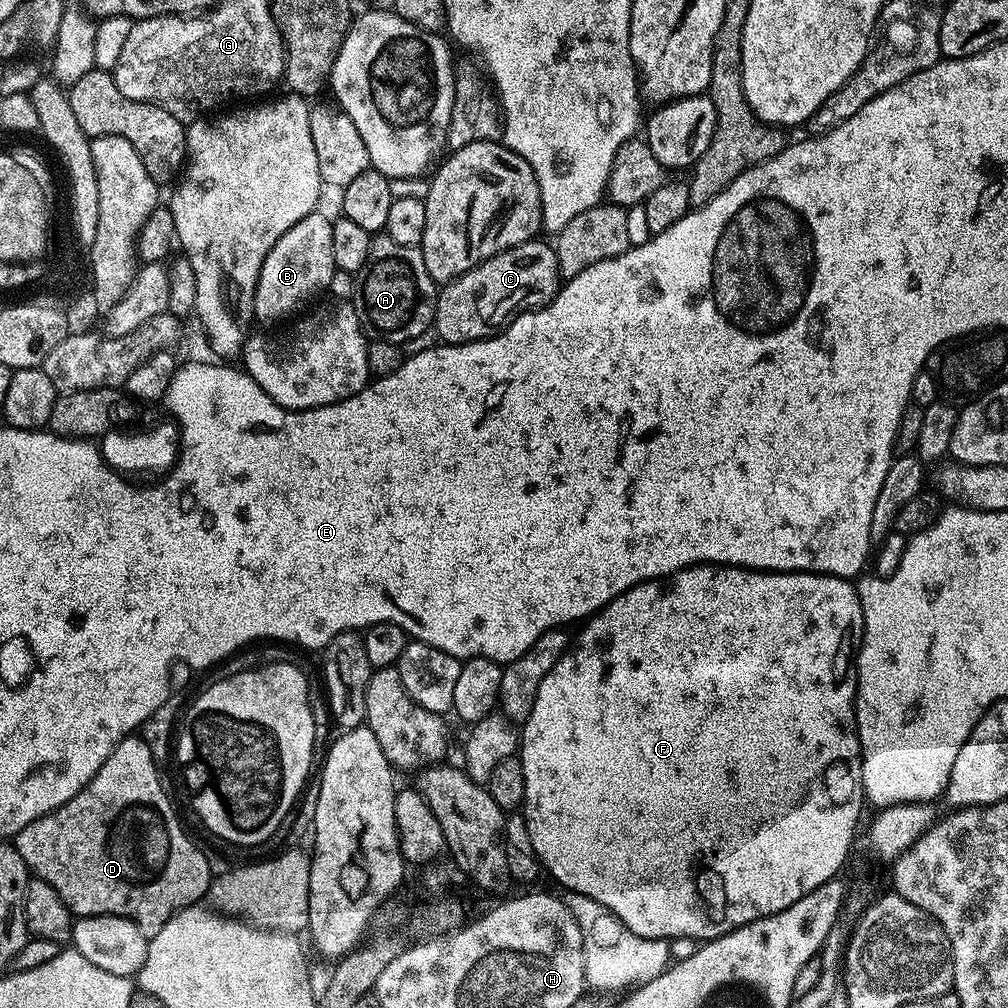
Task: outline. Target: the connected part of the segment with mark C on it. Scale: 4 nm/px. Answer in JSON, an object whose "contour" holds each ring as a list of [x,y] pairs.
{"contour":[[[533,238],[525,244],[502,250],[455,280],[447,281],[439,289],[432,323],[437,337],[446,344],[484,340],[495,336],[513,316],[543,308],[561,287],[555,247],[551,243],[543,244],[540,238]]]}

